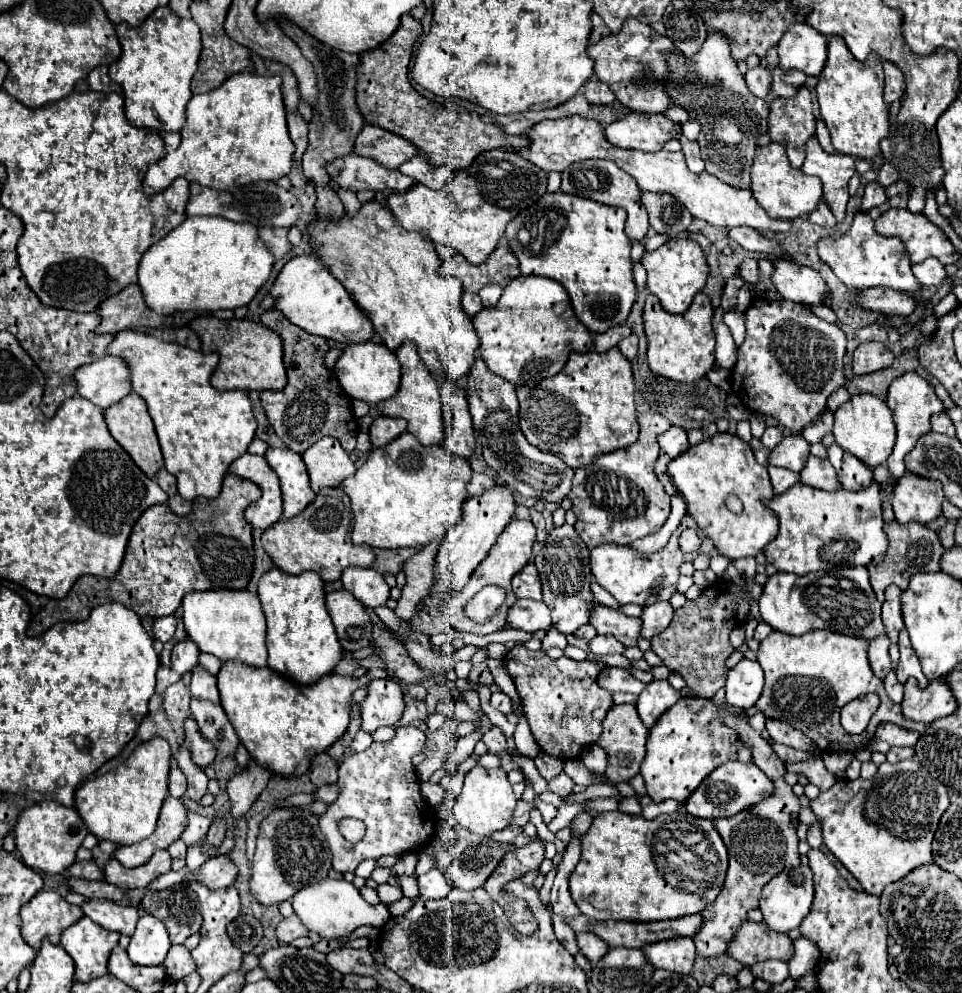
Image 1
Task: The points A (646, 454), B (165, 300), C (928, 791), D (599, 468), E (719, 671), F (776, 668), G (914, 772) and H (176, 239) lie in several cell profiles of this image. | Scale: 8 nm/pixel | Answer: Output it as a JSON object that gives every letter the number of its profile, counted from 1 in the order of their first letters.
{"A":1,"B":2,"C":3,"D":1,"E":4,"F":5,"G":3,"H":2}

